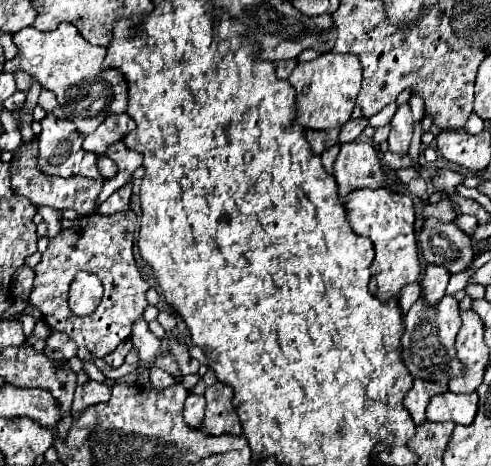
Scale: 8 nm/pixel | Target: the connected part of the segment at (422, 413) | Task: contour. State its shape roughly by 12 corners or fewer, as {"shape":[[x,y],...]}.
{"shape":[[414,380],[404,398],[416,426],[426,422],[432,396],[446,392],[442,384]]}

